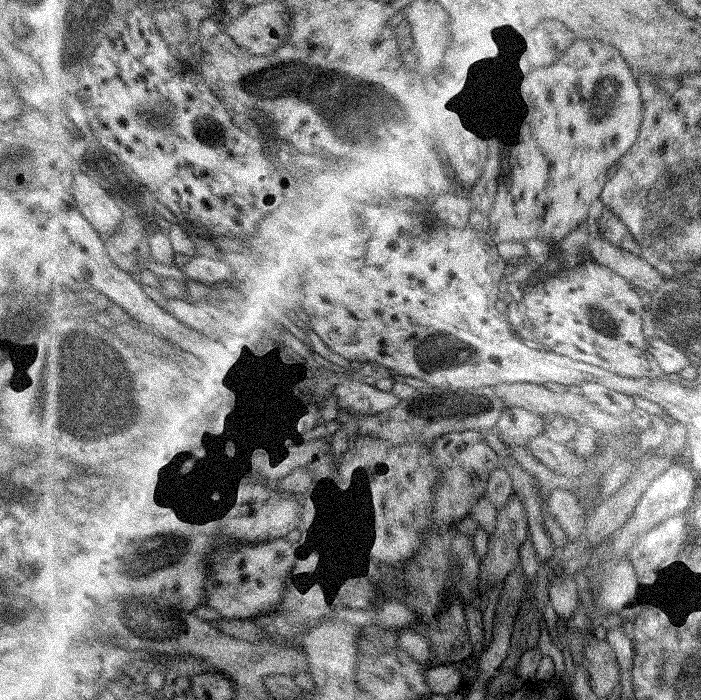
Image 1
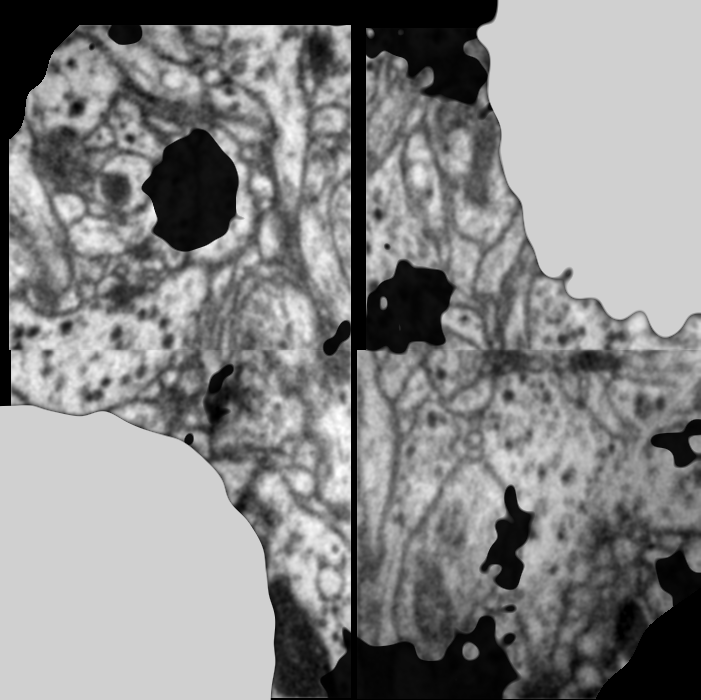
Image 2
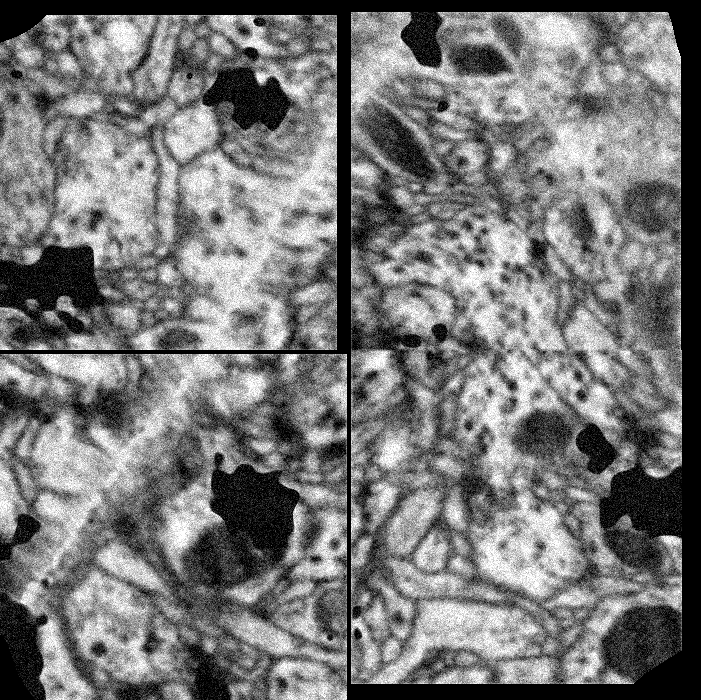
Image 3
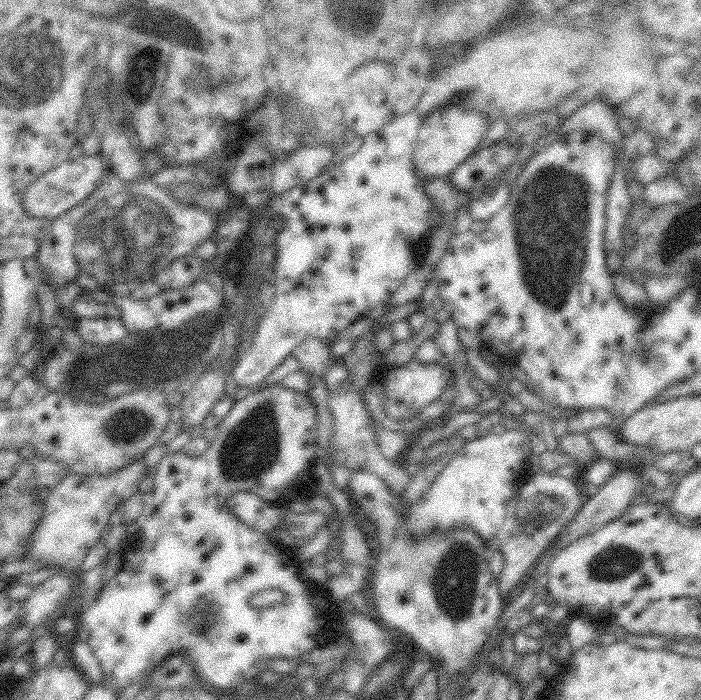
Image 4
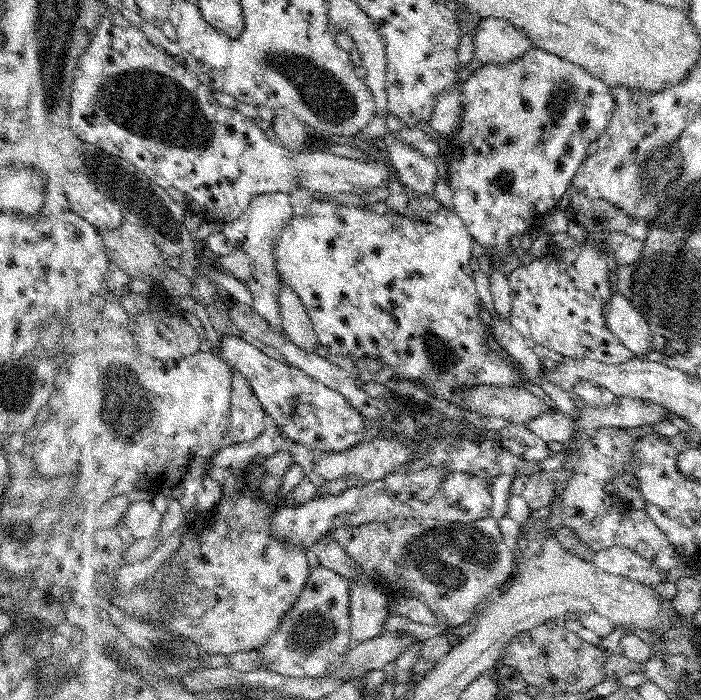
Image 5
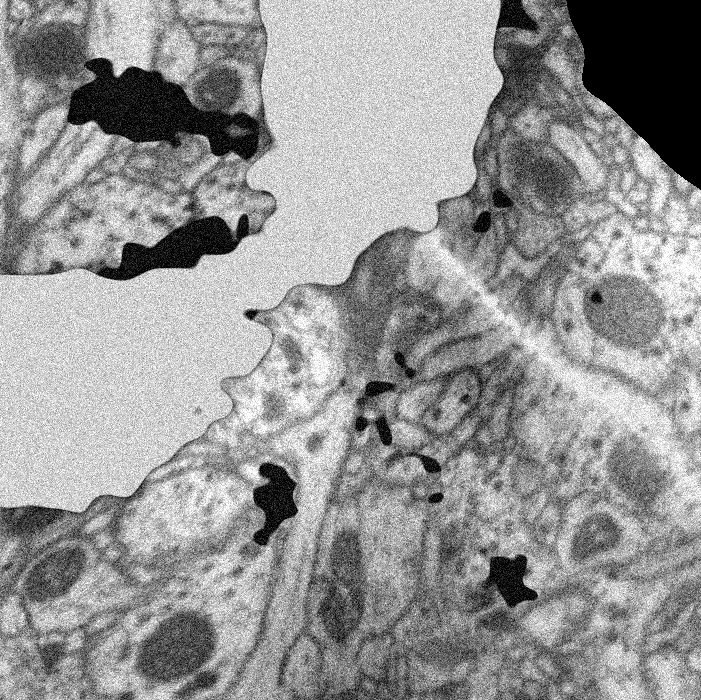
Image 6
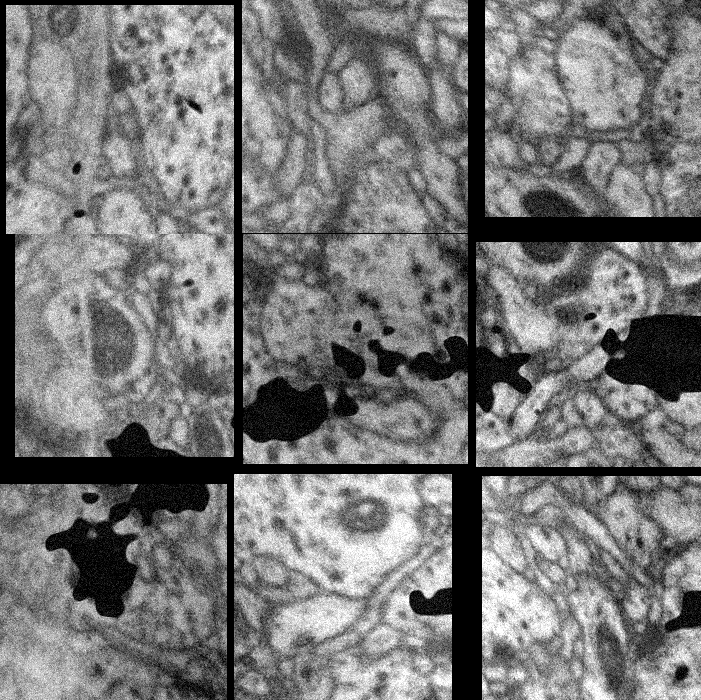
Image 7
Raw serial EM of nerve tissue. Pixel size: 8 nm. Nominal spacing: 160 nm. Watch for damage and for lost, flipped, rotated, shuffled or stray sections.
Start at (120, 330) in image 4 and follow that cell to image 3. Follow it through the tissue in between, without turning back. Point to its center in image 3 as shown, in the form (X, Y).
(194, 127)

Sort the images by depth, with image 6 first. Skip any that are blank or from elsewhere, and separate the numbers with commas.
6, 2, 5, 1, 7, 3, 4

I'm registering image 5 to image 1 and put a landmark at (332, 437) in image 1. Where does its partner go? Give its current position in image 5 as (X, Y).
(320, 459)

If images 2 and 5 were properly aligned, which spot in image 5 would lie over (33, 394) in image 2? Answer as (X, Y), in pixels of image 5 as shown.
(524, 71)

